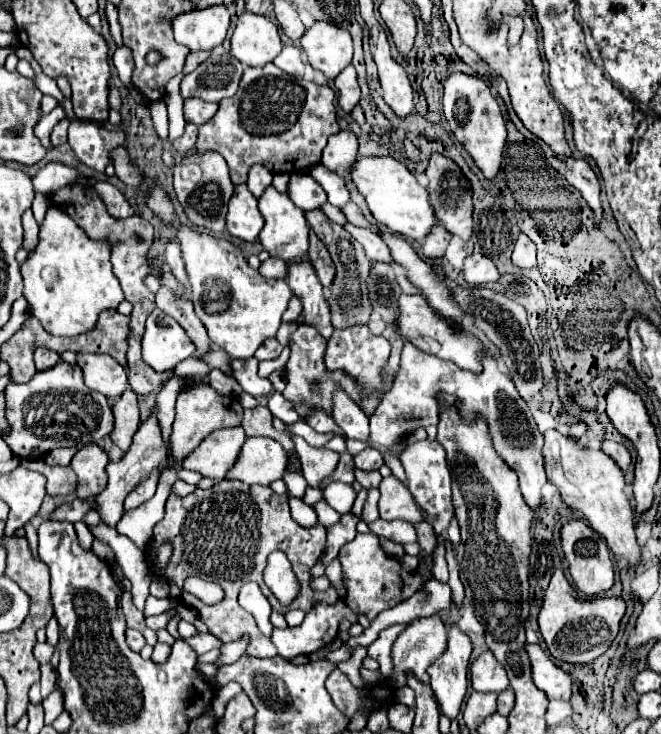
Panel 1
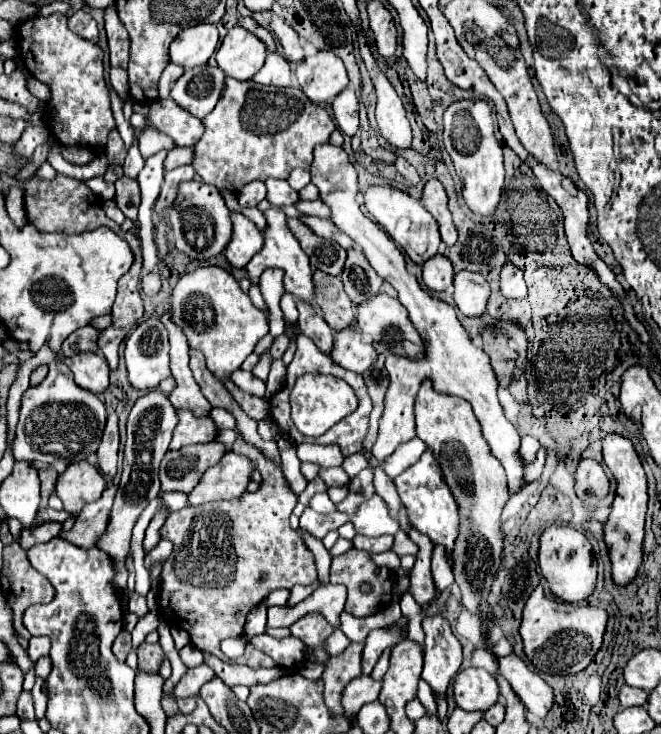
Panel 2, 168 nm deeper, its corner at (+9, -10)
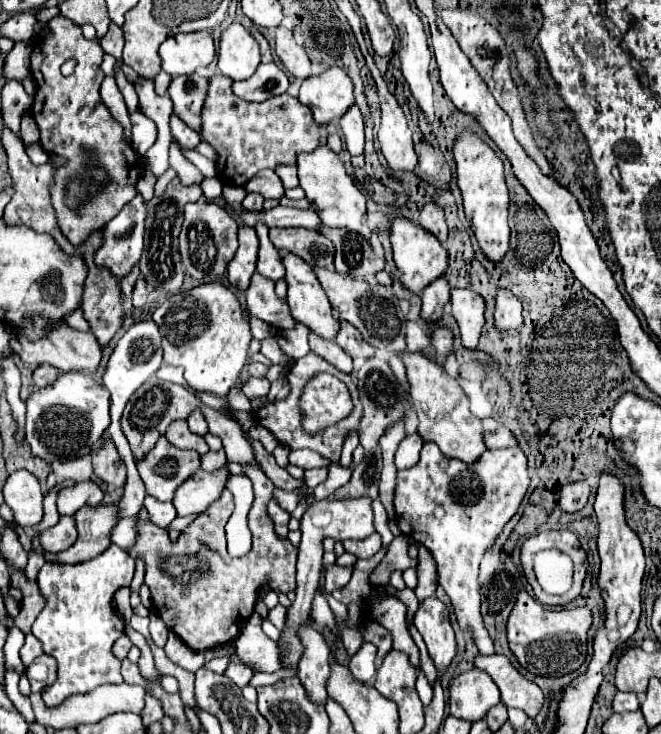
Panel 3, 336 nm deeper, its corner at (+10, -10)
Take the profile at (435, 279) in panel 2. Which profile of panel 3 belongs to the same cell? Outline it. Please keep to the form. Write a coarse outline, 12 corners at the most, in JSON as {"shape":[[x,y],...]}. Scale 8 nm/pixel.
{"shape":[[438,278],[422,292],[420,318],[436,324],[450,302],[446,278]]}

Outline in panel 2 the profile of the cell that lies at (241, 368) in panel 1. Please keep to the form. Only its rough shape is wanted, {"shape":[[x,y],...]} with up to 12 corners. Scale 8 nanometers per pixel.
{"shape":[[235,370],[231,380],[247,394],[265,398],[265,382],[251,372]]}

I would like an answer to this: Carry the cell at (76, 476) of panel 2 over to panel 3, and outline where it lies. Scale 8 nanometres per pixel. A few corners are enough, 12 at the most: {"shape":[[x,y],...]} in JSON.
{"shape":[[96,482],[58,492],[58,512],[74,516],[82,506],[100,506]]}

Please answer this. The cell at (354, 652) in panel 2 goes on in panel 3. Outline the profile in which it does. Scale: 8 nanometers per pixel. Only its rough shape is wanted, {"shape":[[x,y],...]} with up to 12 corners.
{"shape":[[344,628],[341,636],[349,655],[364,642],[357,628]]}

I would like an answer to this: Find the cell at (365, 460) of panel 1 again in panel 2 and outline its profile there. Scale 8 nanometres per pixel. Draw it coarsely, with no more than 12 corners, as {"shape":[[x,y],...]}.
{"shape":[[361,452],[345,458],[343,470],[355,478],[369,462]]}

